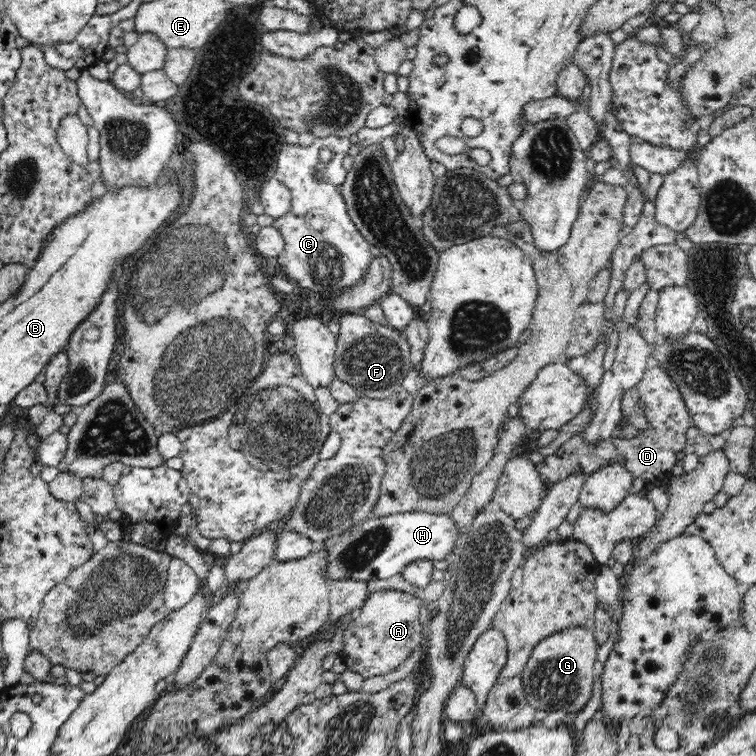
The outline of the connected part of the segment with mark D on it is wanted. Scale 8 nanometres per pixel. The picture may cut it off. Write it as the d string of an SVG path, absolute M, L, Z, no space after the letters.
M660 367L646 370L636 384L634 407L640 409L650 423L646 430L640 430L639 435L632 439L610 436L600 442L586 442L580 434L568 438L556 454L551 454L542 464L536 465L543 486L548 488L580 470L590 475L608 464L624 464L634 478L643 478L647 482L664 480L677 462L678 452L689 449L690 440L686 437L686 430L693 426L692 415L688 412L680 390L666 372Z

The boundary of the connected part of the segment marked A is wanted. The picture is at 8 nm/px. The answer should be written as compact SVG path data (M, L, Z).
M384 589L370 593L343 632L343 653L340 657L347 669L365 679L396 670L422 640L423 624L418 619L422 607L420 597L408 592Z

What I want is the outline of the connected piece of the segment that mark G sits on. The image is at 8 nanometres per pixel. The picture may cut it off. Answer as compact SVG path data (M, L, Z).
M570 626L540 640L531 650L530 658L520 674L524 696L536 710L577 712L586 706L592 696L594 662L598 645L594 630L583 626Z

